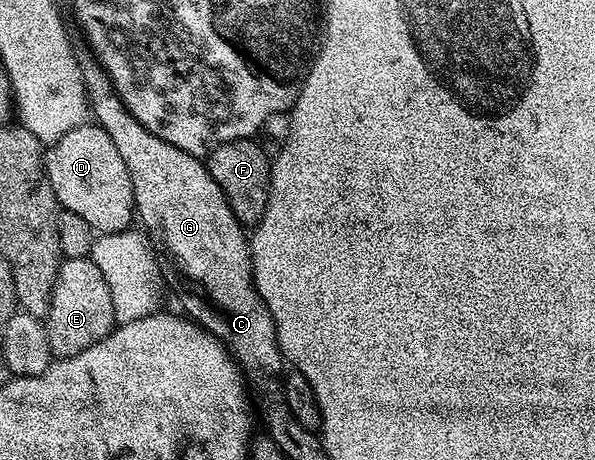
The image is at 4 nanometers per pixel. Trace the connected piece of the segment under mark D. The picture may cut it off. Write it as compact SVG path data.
M85 124L51 143L44 156L44 171L61 207L74 212L74 216L82 216L97 235L117 234L133 225L136 201L130 172L126 172L126 164L118 148L114 148L114 140L106 136L102 127Z

